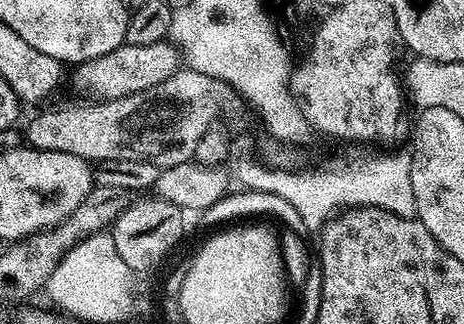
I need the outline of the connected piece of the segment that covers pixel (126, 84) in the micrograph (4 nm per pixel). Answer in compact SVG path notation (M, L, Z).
M170 40L144 45L118 45L109 55L97 55L97 59L82 61L74 66L69 73L71 89L76 98L87 103L97 101L112 101L125 95L137 95L137 91L149 91L149 87L157 87L157 83L165 83L169 75L181 68L181 58L178 49Z

